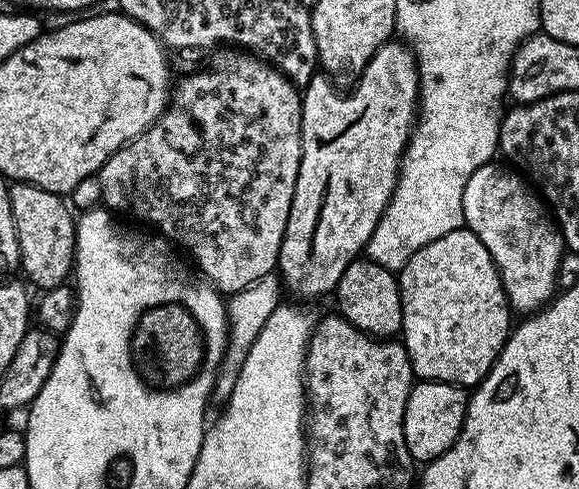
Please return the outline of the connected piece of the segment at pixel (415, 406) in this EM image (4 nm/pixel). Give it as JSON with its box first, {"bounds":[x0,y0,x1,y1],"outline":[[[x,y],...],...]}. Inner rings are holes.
{"bounds":[403,381,469,464],"outline":[[[418,381],[407,396],[407,408],[403,412],[403,436],[407,440],[407,452],[413,457],[414,463],[428,464],[434,462],[447,448],[457,443],[459,432],[463,428],[465,413],[469,407],[469,394],[460,386],[452,382]]]}

